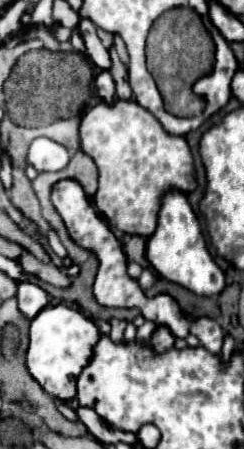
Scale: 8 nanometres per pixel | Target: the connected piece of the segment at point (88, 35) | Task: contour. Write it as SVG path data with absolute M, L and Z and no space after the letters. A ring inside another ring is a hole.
M81 20L79 22L79 34L87 46L87 56L93 60L93 64L101 70L107 70L111 66L111 58L109 58L109 52L107 48L101 44L95 28L93 28L93 22L89 20Z

